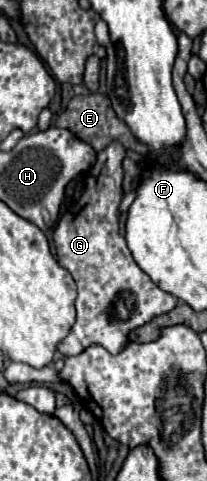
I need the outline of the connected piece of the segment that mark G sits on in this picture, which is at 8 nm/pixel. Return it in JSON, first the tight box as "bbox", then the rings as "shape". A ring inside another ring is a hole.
{"bbox":[54,143,178,357],"shape":[[[110,143],[104,151],[98,153],[96,165],[100,165],[100,173],[96,175],[96,185],[86,189],[86,193],[82,193],[82,197],[66,213],[60,215],[60,219],[54,227],[54,249],[56,249],[58,263],[70,271],[70,275],[74,277],[74,281],[78,285],[76,323],[74,323],[70,335],[58,347],[58,351],[64,353],[66,357],[80,355],[82,351],[86,351],[92,345],[102,345],[106,351],[116,355],[116,353],[124,351],[124,347],[130,341],[128,335],[136,327],[142,327],[144,323],[148,323],[148,319],[154,319],[156,315],[164,315],[164,313],[172,311],[178,303],[178,299],[174,295],[158,289],[152,283],[152,279],[134,263],[124,237],[118,233],[118,219],[120,219],[118,205],[122,201],[122,159],[124,159],[124,155],[126,155],[126,151],[124,151],[122,143]],[[122,293],[130,293],[132,301],[122,301],[120,299]]]}

